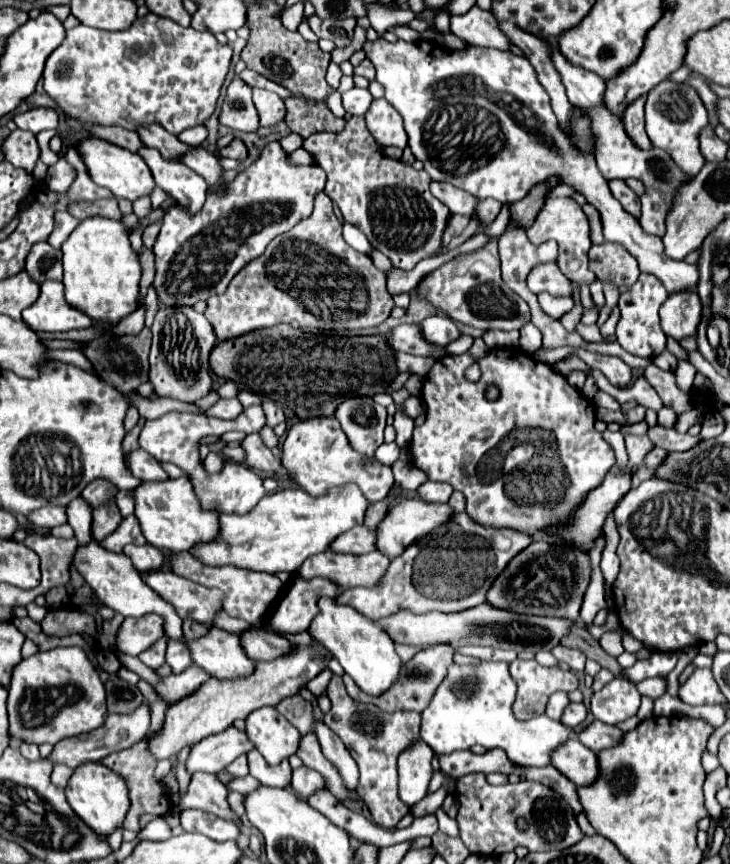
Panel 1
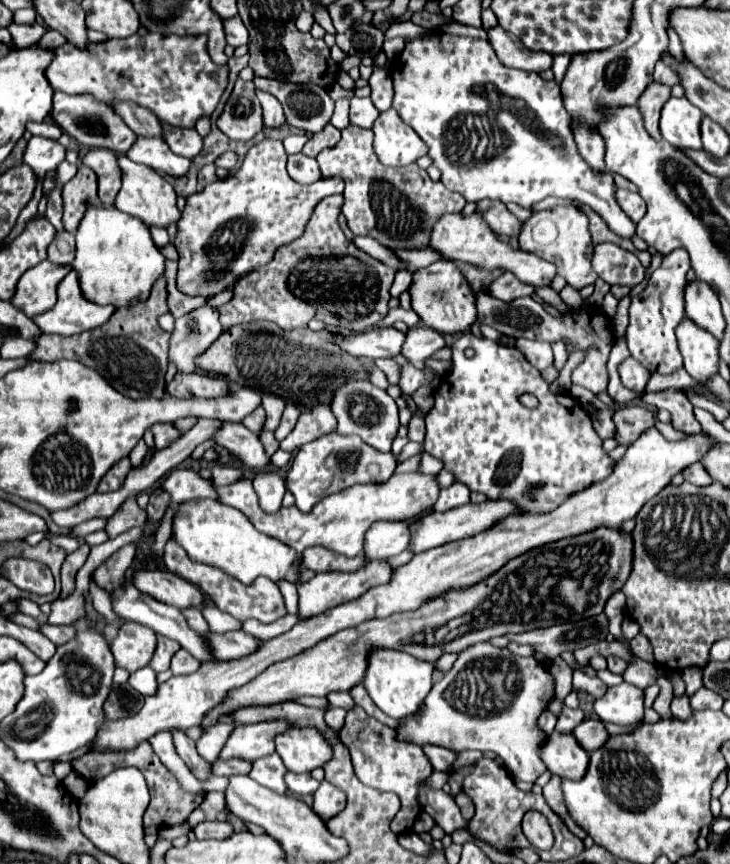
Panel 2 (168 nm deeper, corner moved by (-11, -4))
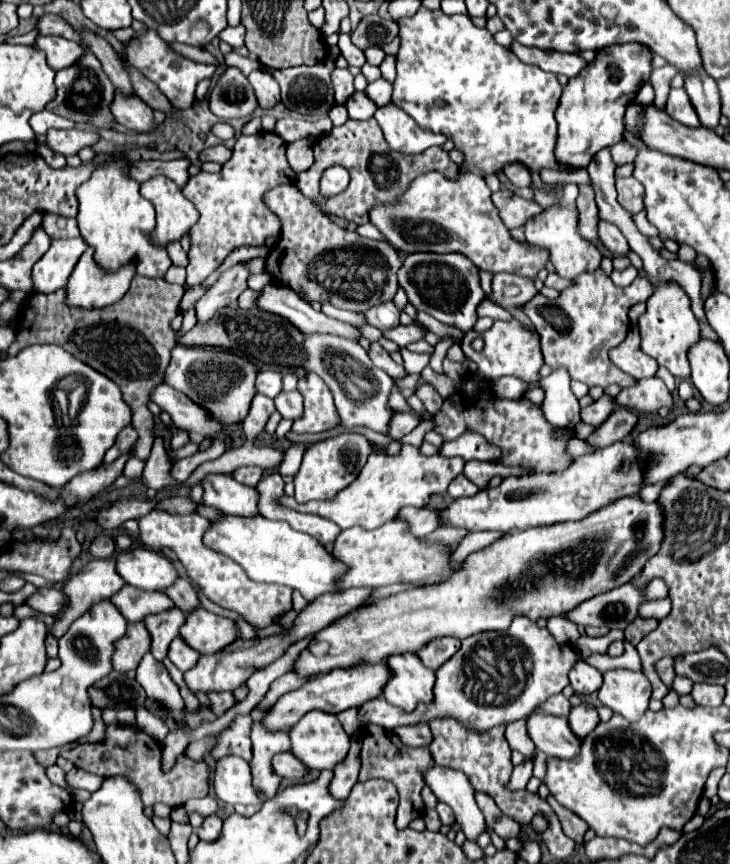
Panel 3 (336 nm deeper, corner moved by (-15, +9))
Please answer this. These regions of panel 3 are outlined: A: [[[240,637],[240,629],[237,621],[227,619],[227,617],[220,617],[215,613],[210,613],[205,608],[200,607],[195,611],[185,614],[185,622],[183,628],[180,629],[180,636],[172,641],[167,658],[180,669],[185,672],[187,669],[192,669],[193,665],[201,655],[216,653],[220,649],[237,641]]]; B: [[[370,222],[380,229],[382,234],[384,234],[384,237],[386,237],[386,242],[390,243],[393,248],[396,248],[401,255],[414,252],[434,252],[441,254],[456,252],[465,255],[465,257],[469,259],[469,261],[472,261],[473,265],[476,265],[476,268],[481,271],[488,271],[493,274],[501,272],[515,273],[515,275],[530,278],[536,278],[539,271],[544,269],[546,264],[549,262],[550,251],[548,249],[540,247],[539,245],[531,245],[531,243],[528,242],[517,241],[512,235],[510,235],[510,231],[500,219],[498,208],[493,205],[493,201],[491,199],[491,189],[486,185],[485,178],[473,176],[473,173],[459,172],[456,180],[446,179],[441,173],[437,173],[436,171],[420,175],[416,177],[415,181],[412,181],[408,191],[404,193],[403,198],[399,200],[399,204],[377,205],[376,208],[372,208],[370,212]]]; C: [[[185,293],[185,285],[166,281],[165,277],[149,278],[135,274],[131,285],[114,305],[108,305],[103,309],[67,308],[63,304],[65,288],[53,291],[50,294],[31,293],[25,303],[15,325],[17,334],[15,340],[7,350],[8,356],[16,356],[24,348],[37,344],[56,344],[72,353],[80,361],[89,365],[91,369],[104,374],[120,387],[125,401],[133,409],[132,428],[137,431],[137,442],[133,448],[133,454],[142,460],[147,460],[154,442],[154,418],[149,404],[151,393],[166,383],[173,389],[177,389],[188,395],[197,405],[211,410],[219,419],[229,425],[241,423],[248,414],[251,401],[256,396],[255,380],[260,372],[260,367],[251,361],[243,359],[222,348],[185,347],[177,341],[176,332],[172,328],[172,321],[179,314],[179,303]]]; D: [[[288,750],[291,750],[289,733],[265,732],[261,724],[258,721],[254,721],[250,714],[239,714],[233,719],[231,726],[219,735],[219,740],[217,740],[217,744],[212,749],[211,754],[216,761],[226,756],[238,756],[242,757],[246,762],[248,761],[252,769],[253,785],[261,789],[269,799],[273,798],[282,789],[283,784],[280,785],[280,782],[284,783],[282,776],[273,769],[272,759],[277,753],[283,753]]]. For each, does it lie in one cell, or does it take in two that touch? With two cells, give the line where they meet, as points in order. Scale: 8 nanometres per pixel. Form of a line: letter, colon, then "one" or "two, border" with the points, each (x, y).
A: two, border (180, 636), (191, 646), (201, 654)
B: one
C: two, border (177, 342), (171, 349), (163, 382)
D: two, border (254, 721), (250, 730), (252, 755), (249, 762)

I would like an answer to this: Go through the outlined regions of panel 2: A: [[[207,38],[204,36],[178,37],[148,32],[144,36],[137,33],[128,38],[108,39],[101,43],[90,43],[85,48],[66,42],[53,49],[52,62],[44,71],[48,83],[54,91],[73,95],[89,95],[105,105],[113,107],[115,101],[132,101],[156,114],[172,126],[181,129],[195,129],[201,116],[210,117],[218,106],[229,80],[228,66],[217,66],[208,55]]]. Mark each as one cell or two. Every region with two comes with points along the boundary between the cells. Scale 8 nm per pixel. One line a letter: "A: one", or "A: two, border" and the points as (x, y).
A: one

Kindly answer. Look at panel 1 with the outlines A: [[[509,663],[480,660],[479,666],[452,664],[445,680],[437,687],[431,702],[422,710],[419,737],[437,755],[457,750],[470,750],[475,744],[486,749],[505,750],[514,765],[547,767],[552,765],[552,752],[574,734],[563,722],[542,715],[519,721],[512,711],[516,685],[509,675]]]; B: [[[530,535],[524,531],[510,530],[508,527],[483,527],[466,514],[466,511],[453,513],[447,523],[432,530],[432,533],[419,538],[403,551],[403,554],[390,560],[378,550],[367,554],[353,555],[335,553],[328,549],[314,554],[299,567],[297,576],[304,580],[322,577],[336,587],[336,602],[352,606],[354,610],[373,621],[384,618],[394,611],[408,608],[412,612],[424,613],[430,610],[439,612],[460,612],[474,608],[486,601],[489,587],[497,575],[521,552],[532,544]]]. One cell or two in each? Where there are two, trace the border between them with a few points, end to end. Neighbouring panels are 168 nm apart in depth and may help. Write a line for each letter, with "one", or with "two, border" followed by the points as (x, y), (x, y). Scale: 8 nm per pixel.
A: one
B: two, border (390, 560), (384, 576), (376, 586), (351, 587), (345, 589), (336, 597)

